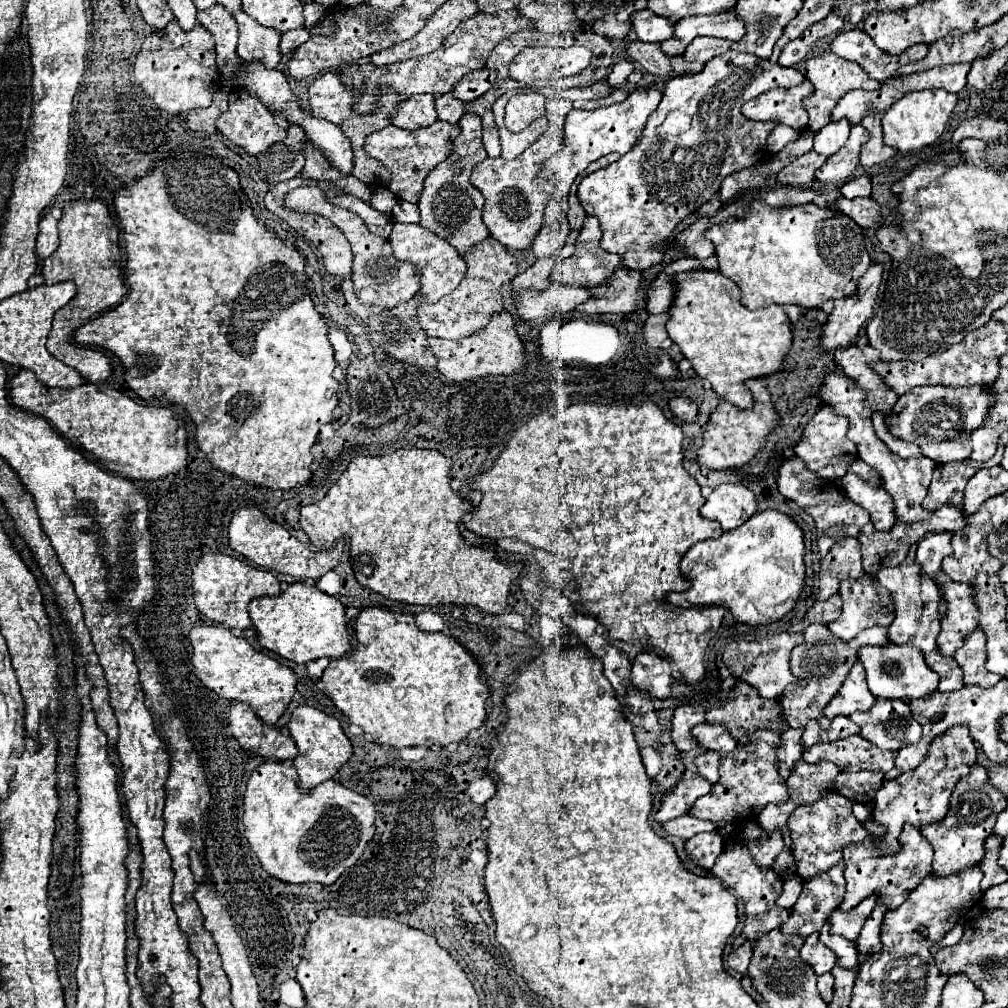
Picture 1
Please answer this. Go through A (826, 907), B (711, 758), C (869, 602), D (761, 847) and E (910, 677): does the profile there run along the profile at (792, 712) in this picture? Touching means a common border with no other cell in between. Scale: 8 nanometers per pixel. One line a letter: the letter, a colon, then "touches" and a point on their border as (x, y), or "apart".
A: apart
B: apart
C: touches (838, 637)
D: apart
E: touches (858, 650)

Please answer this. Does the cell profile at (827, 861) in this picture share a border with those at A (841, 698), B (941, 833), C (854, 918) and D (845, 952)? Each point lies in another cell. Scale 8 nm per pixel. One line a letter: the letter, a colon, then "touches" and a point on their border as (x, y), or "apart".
A: apart
B: apart
C: apart
D: apart

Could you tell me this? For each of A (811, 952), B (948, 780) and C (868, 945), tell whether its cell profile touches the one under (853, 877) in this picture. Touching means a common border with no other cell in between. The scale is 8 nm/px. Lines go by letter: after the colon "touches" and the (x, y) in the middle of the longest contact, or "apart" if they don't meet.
A: apart
B: touches (885, 831)
C: touches (884, 905)

